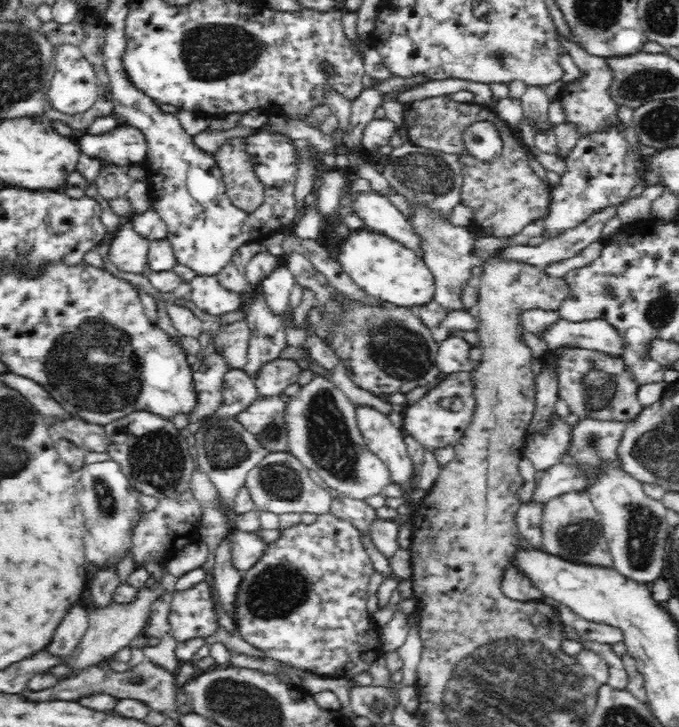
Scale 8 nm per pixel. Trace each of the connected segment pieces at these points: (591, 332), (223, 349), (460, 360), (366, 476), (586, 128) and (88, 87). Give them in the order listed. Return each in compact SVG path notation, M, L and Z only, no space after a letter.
M558 316L558 320L546 324L536 334L552 348L570 346L586 350L602 349L604 352L622 354L620 335L604 318L568 320Z
M247 317L219 326L214 336L216 350L226 357L230 368L244 369L248 362L247 352L251 339Z
M450 335L440 340L436 362L442 373L472 371L476 362L470 359L471 344L463 337Z
M313 372L312 380L306 386L302 386L296 396L289 397L286 410L286 425L290 430L288 447L290 453L296 456L302 465L316 471L322 482L326 482L340 495L364 499L374 494L382 494L383 489L392 482L392 477L387 462L365 447L364 439L356 427L353 408L350 398L335 386L330 377Z
M564 39L564 45L568 48L568 54L573 58L575 64L580 68L583 77L577 81L572 81L564 85L562 88L562 102L565 106L565 118L579 122L581 126L581 134L584 132L594 132L600 130L607 125L611 117L616 117L616 105L610 97L610 84L614 80L614 72L612 72L612 64L607 57L590 55L582 48L579 48L575 42Z
M65 43L58 46L53 57L55 73L51 78L50 88L47 90L47 104L54 110L65 114L82 113L88 110L97 98L99 79L94 65L82 54L80 46Z

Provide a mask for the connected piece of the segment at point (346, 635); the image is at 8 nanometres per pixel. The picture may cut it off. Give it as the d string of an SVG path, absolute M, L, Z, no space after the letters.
M331 511L317 514L316 520L312 524L304 524L304 522L298 521L297 524L278 529L280 534L278 534L276 541L265 543L260 556L252 564L252 568L241 573L240 582L236 586L236 594L232 598L232 604L229 605L229 614L231 614L232 622L235 625L236 634L240 634L240 638L244 642L248 642L250 646L264 652L265 656L283 660L288 664L292 664L292 667L304 668L306 672L320 676L345 677L351 681L355 675L367 671L371 662L375 660L378 652L380 652L378 627L375 626L371 614L366 609L366 601L369 597L366 593L366 584L376 571L362 543L362 534L356 526L352 525L350 520L344 519L342 516L336 516Z

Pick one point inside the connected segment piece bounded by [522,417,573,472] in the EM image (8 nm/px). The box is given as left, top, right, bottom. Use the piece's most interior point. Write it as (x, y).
(553, 447)

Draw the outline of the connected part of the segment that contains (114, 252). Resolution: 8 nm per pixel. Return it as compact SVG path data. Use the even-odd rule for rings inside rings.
M124 221L109 245L108 256L119 270L144 274L150 269L147 257L149 244L150 240L138 234L130 223Z

